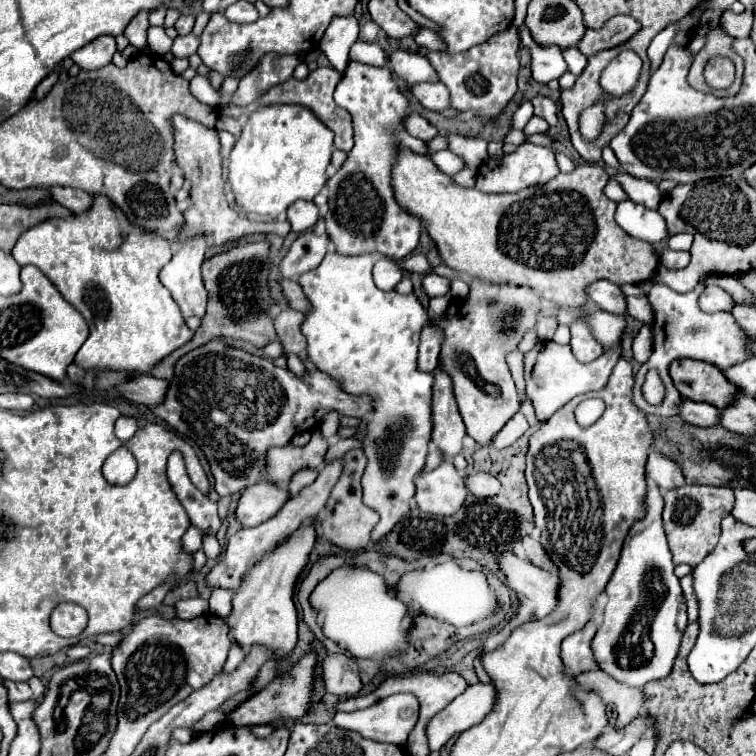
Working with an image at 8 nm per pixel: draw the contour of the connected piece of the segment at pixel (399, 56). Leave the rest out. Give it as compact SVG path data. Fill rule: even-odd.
M394 50L390 54L390 66L398 78L402 78L408 86L420 82L438 82L436 70L432 70L430 62L424 56L410 54L404 50Z

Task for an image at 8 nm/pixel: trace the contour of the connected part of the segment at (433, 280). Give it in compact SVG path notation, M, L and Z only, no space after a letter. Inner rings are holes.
M436 272L426 274L426 278L424 278L422 284L424 284L424 290L426 290L426 294L428 294L430 298L434 298L434 296L444 296L446 292L450 292L450 280L444 278L444 276L438 276Z

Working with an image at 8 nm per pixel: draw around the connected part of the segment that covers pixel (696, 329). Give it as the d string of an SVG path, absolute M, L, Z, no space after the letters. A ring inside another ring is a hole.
M702 274L700 276L700 282L698 286L692 290L692 292L686 292L686 294L678 294L674 292L672 288L668 288L666 284L660 284L660 282L654 282L652 280L652 288L650 288L650 294L648 294L648 302L652 304L652 310L654 310L654 352L650 356L650 360L646 364L640 366L638 374L636 374L636 384L634 384L634 406L644 412L644 414L656 414L656 416L662 416L662 418L672 418L678 414L678 406L682 402L682 396L680 392L676 390L670 374L668 374L668 366L676 360L676 358L700 358L704 362L710 362L710 364L716 364L720 366L720 370L726 370L728 366L734 366L736 362L742 362L744 358L750 358L752 352L750 352L750 342L754 338L750 338L736 322L736 318L728 312L714 312L714 314L706 314L700 310L698 306L698 298L700 294L704 292L706 288L706 278L710 274ZM650 368L656 368L664 380L664 386L666 386L666 398L660 406L650 406L644 398L642 398L642 384L644 384L644 376Z

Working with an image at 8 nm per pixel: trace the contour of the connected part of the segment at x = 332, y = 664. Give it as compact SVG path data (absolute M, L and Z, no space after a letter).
M330 654L322 664L322 674L330 694L350 698L362 690L358 664L346 654Z

